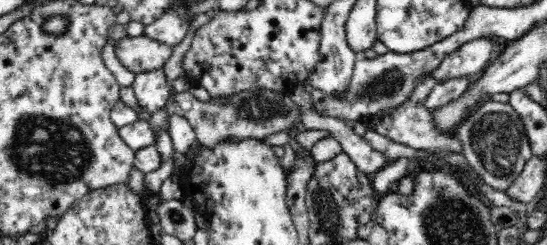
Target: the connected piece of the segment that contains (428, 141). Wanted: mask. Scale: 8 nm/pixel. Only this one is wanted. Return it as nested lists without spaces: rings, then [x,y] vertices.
[[[424,73],[416,79],[416,85],[412,89],[412,93],[408,95],[408,99],[402,105],[398,107],[386,107],[382,109],[378,114],[366,115],[363,120],[369,124],[370,130],[388,137],[396,143],[402,143],[402,145],[408,145],[414,149],[429,151],[456,151],[460,153],[460,141],[454,135],[446,136],[446,134],[438,134],[436,128],[434,128],[434,120],[432,120],[432,114],[430,110],[425,107],[425,99],[428,94],[433,90],[433,87],[438,84],[438,81],[434,79],[430,73]]]

